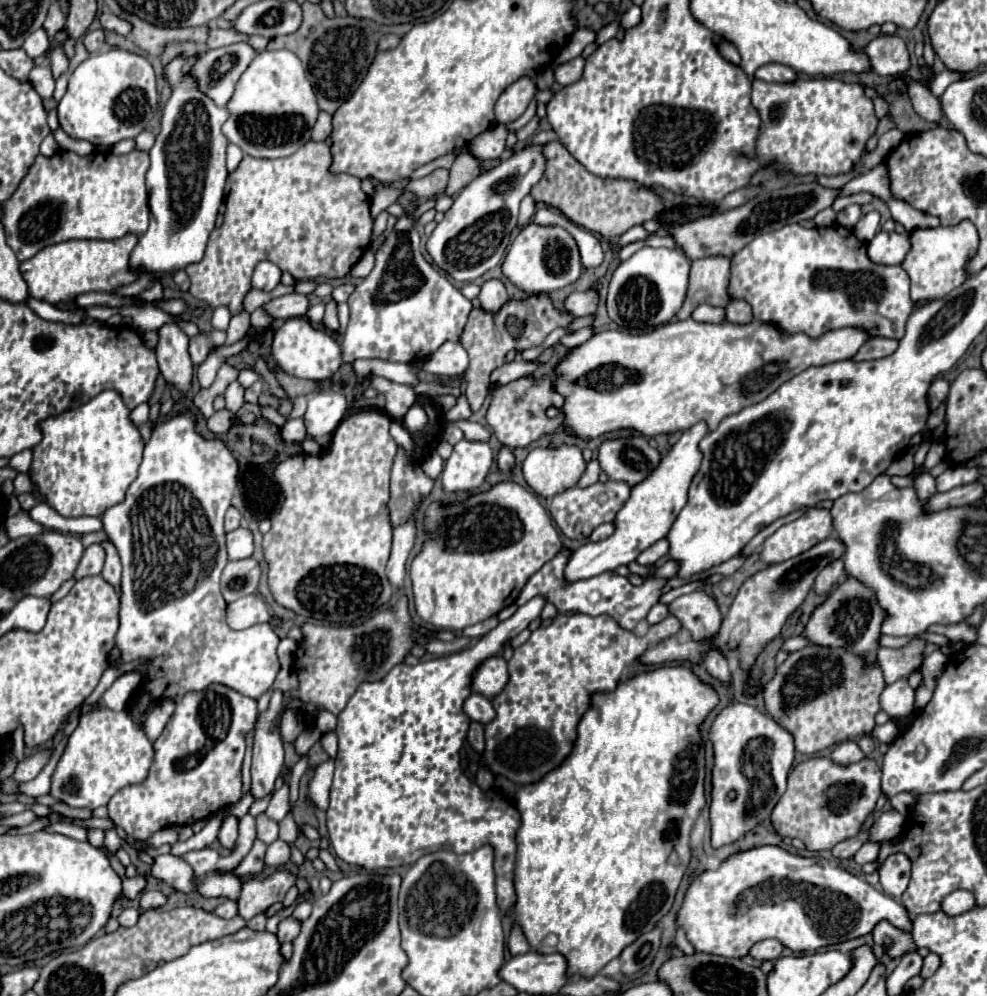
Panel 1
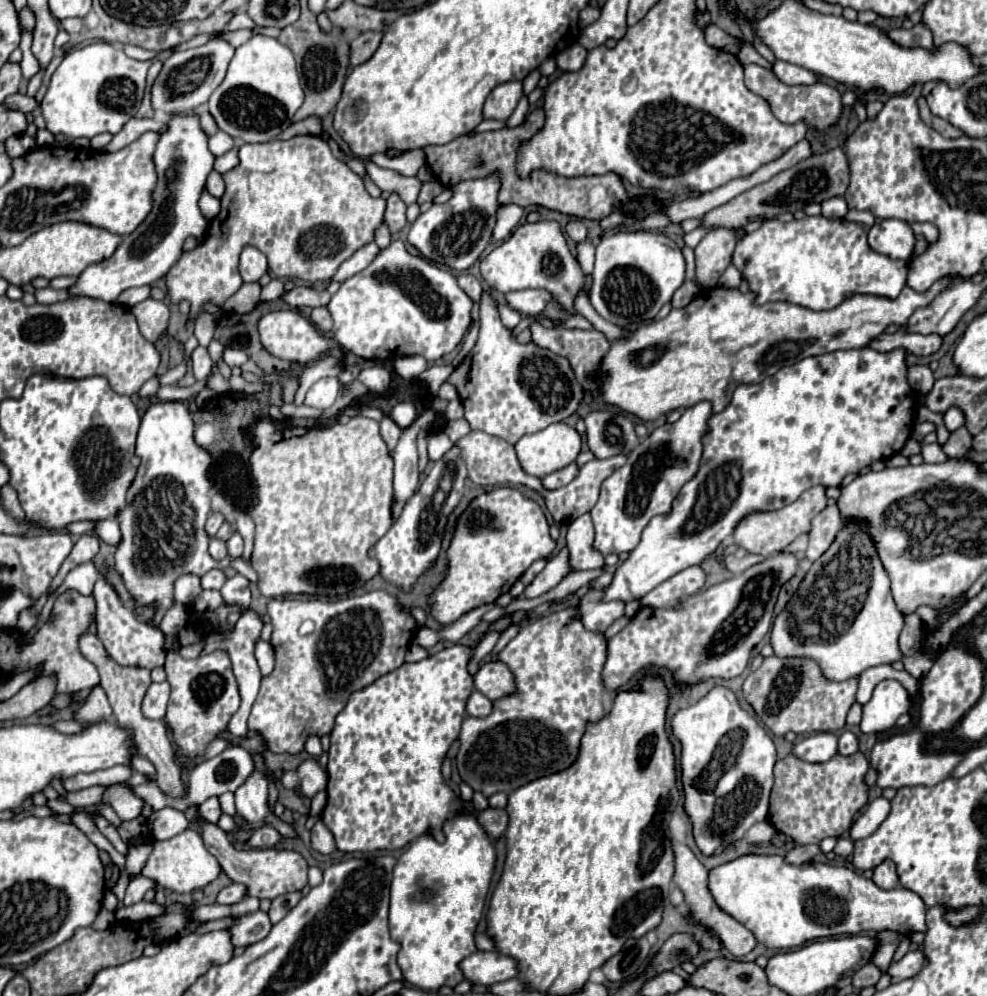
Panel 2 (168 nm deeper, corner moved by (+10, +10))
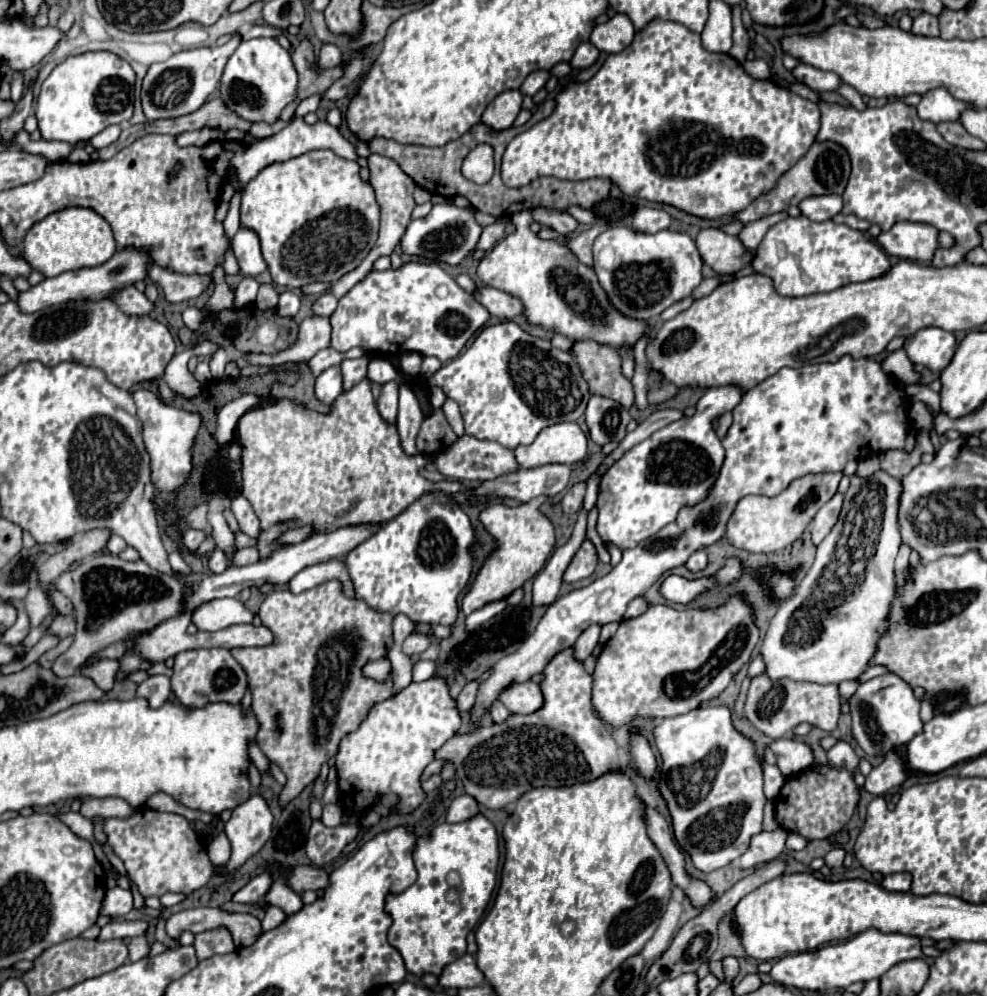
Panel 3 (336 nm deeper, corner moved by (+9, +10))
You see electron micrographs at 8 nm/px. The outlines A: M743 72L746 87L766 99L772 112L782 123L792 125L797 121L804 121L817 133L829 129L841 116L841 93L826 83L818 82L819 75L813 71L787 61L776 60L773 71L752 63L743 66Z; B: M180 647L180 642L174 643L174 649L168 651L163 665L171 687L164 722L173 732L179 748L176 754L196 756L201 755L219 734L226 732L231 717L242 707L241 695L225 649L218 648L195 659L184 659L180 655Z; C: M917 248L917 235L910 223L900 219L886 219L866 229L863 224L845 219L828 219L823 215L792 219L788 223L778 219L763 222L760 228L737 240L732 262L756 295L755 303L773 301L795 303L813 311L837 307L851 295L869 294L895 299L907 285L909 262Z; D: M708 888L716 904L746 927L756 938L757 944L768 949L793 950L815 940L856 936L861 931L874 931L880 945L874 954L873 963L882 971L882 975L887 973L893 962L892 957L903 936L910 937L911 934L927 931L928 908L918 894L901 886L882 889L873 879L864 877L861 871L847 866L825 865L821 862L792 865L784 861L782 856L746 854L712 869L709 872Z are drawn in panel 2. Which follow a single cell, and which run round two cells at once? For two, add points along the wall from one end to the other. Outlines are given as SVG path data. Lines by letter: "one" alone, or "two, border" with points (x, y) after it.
A: two, border (773, 71), (785, 84), (809, 85), (817, 82)
B: one
C: two, border (868, 229), (866, 240), (874, 250), (891, 258), (902, 258), (909, 261)
D: two, border (876, 933), (882, 930), (891, 930), (902, 936)

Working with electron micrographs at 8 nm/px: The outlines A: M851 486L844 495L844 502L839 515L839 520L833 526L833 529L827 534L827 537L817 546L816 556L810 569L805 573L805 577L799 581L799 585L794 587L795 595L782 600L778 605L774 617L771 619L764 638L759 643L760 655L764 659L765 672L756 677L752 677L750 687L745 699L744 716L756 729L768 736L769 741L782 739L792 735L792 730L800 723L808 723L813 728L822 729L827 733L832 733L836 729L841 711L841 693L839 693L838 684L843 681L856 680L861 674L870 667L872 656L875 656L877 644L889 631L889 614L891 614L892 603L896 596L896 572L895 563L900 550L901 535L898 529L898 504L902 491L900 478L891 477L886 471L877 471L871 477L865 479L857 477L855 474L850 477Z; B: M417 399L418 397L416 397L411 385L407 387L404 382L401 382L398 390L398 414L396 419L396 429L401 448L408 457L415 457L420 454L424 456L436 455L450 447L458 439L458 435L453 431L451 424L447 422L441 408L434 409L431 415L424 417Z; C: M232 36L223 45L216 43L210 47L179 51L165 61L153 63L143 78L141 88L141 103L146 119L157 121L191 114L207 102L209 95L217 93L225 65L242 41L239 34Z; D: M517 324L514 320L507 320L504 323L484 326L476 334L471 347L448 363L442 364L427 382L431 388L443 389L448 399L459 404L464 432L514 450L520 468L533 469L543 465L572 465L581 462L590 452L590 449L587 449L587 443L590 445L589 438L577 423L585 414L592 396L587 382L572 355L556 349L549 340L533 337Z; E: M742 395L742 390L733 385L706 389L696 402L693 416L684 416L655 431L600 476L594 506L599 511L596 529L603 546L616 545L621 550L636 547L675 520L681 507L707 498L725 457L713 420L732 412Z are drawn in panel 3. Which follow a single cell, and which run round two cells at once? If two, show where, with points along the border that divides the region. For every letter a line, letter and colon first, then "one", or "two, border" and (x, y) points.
A: two, border (765, 671), (770, 678), (774, 679), (787, 677), (819, 684), (837, 684)
B: two, border (425, 417), (420, 424), (415, 440), (415, 446), (420, 453)
C: one
D: two, border (576, 422), (556, 422), (545, 426), (529, 444), (521, 444), (514, 450)
E: one

